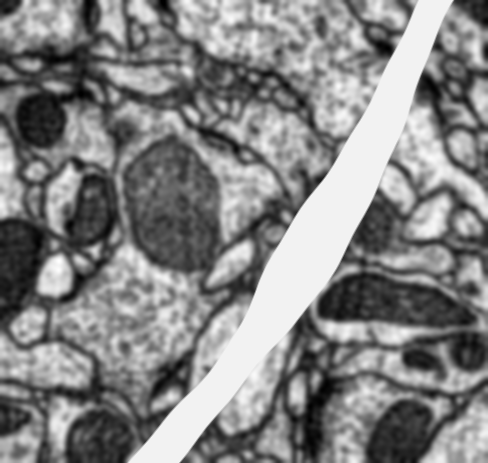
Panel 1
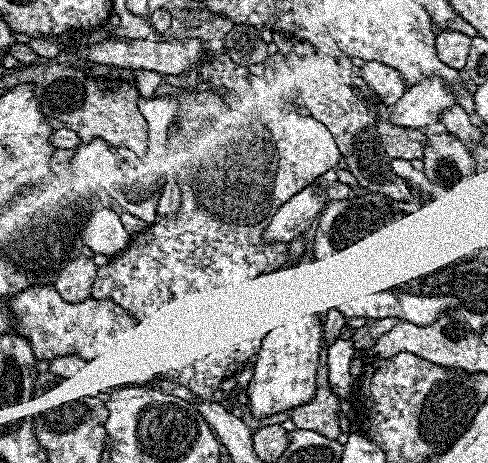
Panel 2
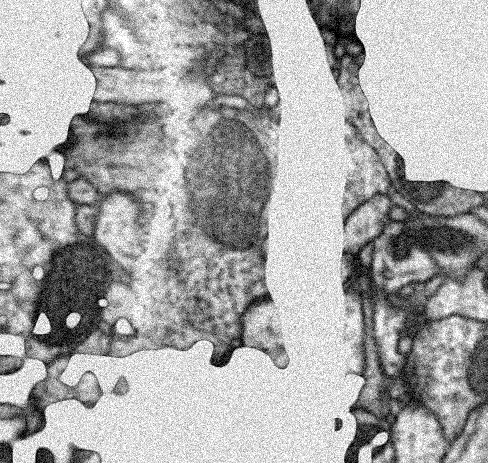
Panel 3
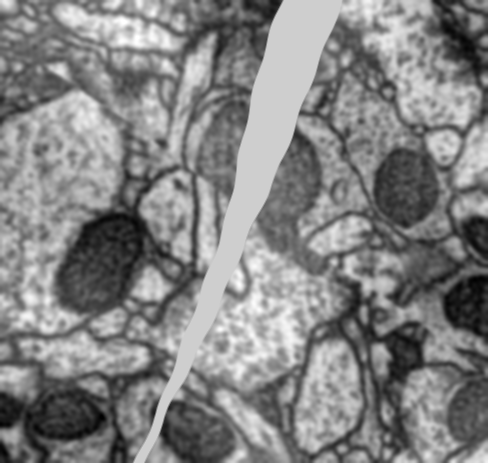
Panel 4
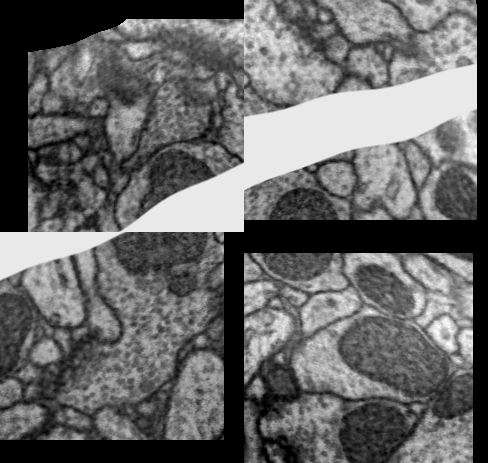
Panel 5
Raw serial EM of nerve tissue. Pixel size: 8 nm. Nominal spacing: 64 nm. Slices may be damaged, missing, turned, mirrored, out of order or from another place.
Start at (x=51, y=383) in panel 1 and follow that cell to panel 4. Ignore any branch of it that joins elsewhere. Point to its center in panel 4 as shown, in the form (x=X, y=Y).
(x=64, y=359)

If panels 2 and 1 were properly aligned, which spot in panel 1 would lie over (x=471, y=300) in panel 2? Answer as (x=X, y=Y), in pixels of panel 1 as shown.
(x=462, y=361)

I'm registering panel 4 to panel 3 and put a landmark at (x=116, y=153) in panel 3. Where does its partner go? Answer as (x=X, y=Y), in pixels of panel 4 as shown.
(x=129, y=104)

